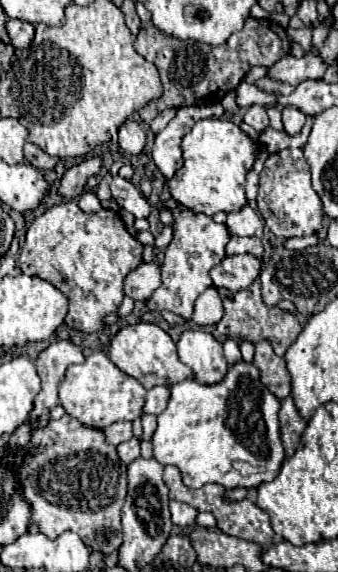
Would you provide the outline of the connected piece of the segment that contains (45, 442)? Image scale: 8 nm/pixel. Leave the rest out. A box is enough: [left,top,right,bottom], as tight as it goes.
[18,415,126,555]

